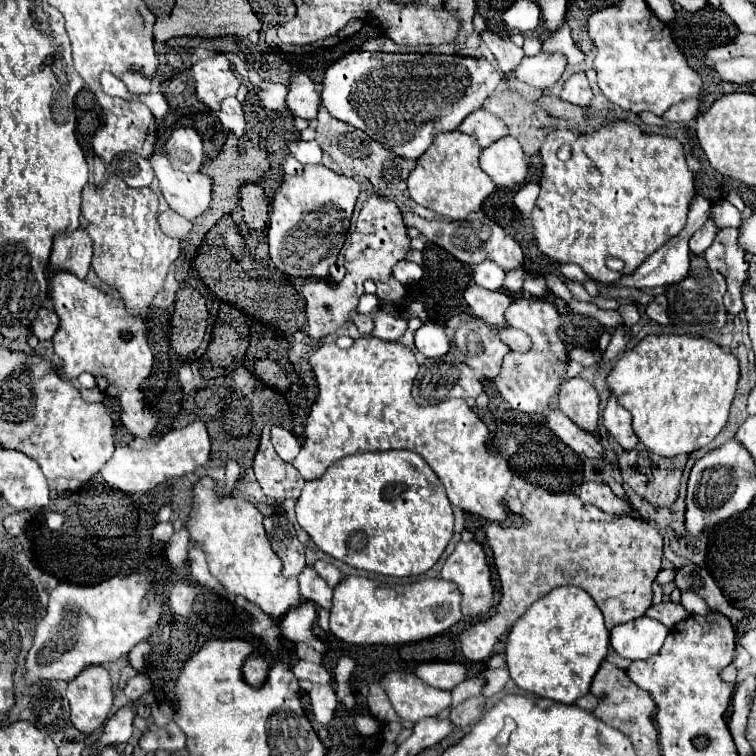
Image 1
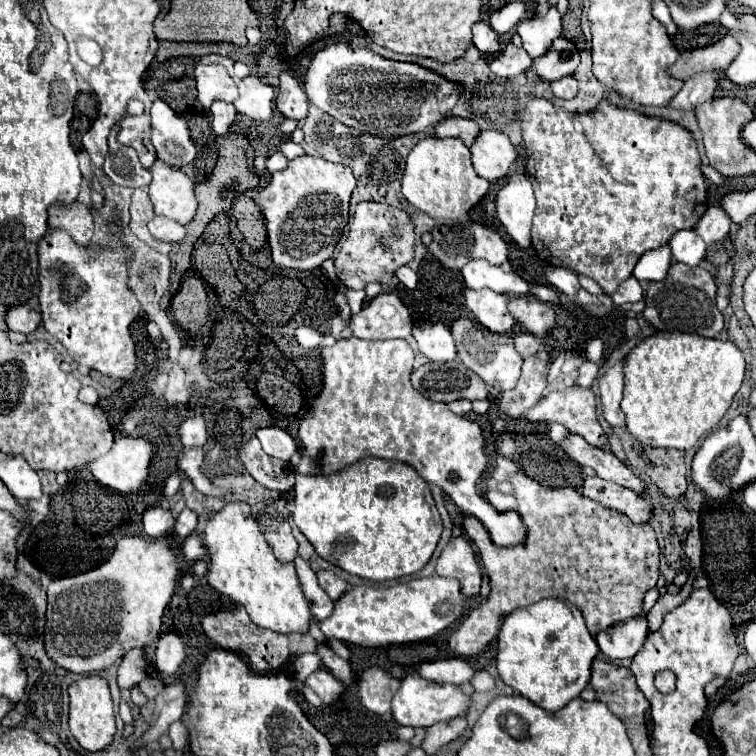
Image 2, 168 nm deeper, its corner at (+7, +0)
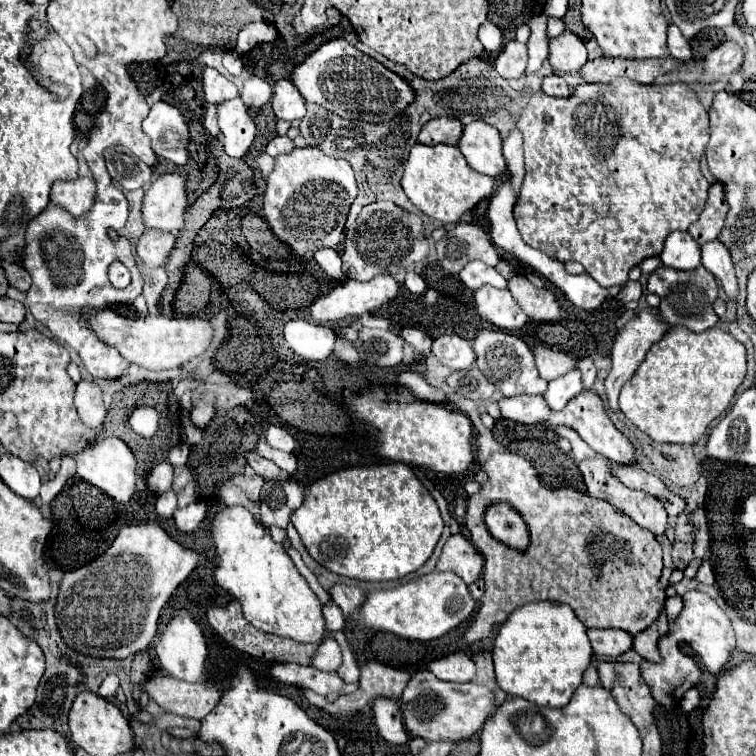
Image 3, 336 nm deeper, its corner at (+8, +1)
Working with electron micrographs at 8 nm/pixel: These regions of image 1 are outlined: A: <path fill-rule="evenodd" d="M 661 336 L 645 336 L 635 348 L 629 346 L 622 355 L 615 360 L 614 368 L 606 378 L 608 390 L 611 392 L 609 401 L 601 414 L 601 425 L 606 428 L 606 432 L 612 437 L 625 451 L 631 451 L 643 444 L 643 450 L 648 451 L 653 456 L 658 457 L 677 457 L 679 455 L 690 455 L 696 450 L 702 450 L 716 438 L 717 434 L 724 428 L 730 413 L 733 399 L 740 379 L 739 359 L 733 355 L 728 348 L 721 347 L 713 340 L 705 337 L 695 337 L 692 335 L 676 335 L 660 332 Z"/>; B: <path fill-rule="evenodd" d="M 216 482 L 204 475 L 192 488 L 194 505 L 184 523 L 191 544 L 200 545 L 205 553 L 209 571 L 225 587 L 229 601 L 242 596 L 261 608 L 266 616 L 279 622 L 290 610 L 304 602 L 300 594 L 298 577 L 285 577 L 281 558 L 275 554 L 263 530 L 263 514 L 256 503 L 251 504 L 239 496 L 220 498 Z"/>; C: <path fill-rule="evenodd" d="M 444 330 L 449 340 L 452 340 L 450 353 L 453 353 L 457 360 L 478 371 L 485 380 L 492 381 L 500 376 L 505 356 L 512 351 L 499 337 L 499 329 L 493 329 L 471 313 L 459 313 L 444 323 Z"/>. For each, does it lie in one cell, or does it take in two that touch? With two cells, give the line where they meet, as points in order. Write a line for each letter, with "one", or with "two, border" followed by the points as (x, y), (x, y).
A: two, border (611, 393), (616, 396), (617, 400), (630, 413), (632, 429), (640, 442)
B: one
C: one

